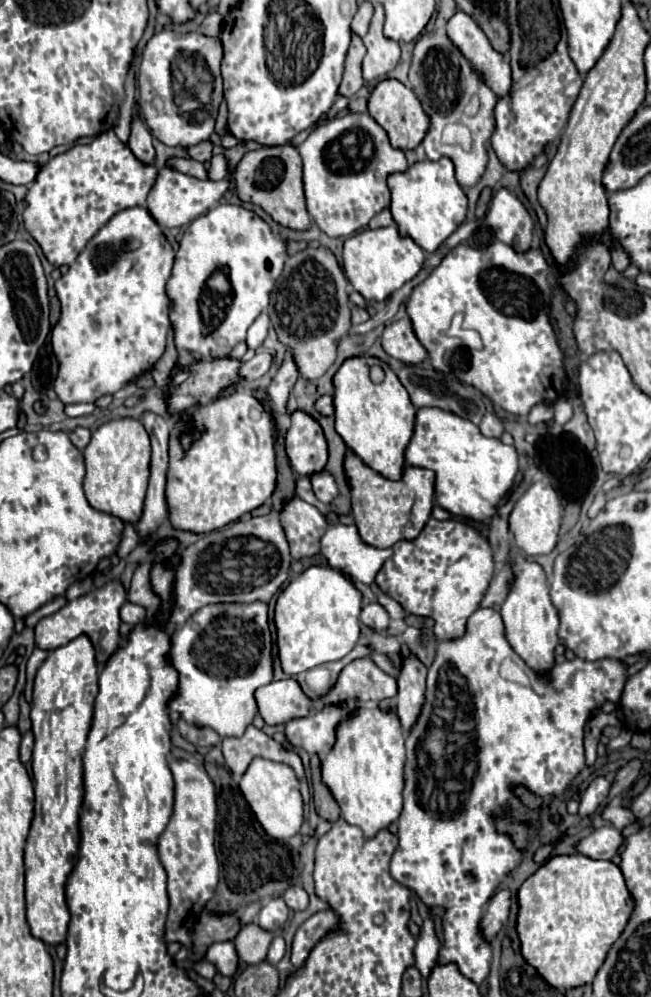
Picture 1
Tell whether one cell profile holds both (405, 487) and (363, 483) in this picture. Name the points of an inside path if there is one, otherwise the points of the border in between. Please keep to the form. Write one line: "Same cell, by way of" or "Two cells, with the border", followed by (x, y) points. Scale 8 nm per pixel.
Same cell, by way of (369, 490)

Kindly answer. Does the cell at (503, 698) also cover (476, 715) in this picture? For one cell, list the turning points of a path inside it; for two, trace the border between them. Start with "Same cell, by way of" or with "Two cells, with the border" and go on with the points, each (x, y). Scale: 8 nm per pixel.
Same cell, by way of (494, 722)

